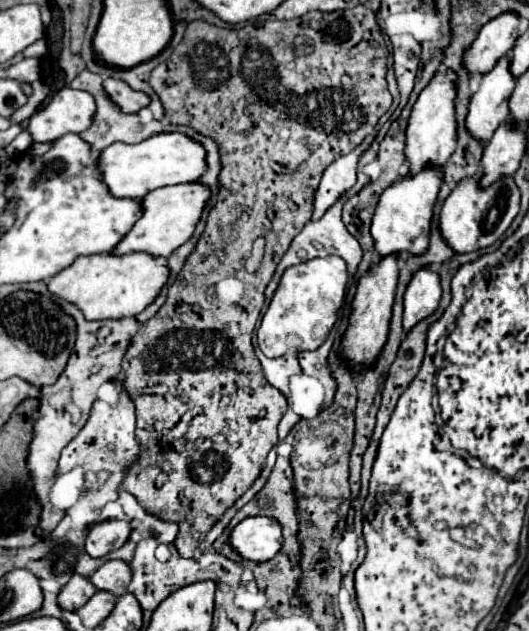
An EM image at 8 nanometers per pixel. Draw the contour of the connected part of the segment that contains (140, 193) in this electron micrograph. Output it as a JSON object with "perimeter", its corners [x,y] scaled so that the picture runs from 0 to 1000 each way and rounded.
{"perimeter":[[[299,211],[261,230],[212,227],[189,239],[185,265],[193,287],[204,296],[208,309],[219,315],[257,315],[265,319],[280,303],[363,290],[389,271],[389,239],[378,227],[363,223],[344,211]]]}

